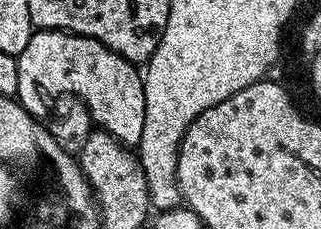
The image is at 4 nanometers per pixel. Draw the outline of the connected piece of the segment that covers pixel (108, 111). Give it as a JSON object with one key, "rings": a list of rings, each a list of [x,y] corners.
{"rings":[[[46,29],[32,30],[29,45],[25,45],[17,58],[17,81],[22,88],[17,99],[25,110],[36,110],[35,102],[39,95],[35,91],[69,95],[67,97],[74,97],[87,107],[91,113],[92,124],[109,132],[124,147],[138,148],[141,129],[145,129],[145,89],[143,76],[136,64],[88,35]]]}

